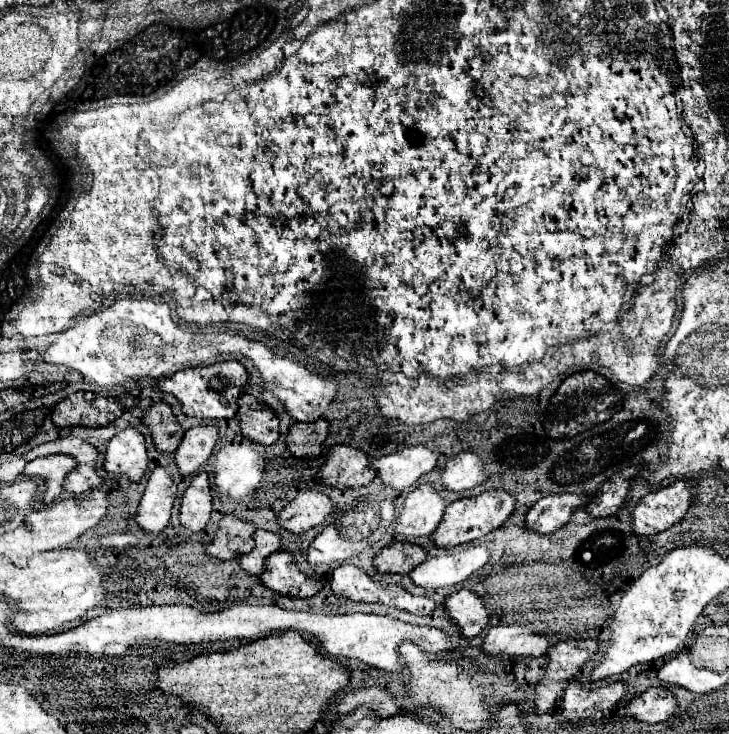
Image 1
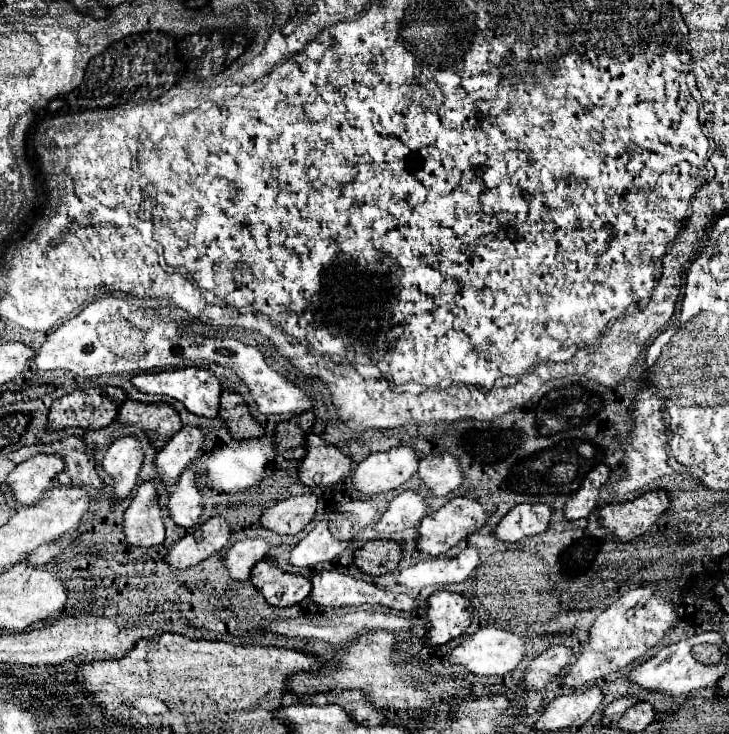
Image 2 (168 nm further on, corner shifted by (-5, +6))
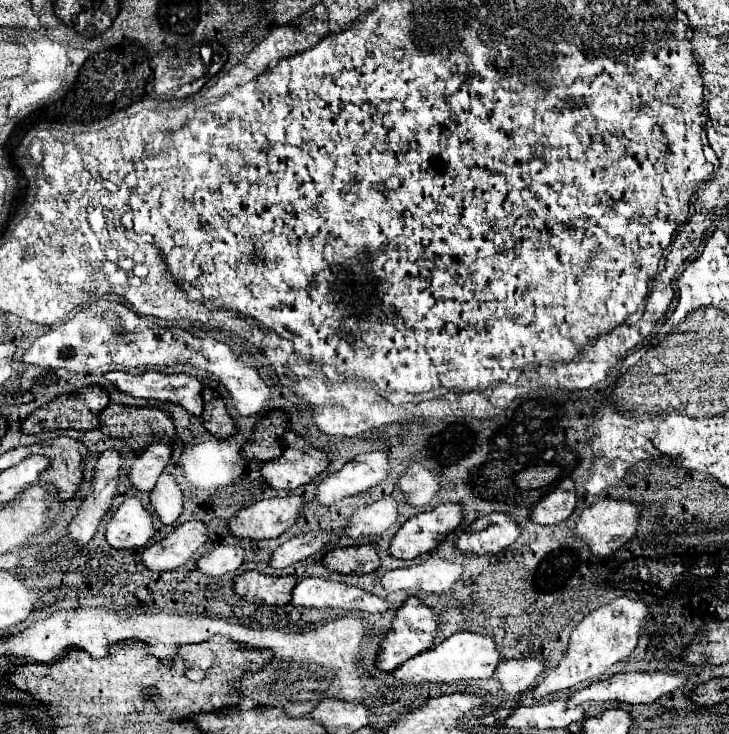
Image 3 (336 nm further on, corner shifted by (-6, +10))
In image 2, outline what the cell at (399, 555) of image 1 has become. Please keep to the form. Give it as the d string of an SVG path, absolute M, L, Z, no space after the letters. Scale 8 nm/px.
M371 540L365 542L353 554L353 564L371 576L381 576L393 572L401 560L401 546L391 540Z

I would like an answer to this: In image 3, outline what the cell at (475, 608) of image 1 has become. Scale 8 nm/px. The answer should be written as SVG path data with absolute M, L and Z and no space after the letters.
M410 596L402 604L402 608L398 610L398 614L396 614L396 618L392 622L392 630L382 640L382 650L378 654L378 664L376 666L380 670L384 670L384 672L392 672L394 668L402 666L406 660L430 650L440 626L442 626L442 622L440 622L440 616L434 612L434 608L424 604L420 598Z

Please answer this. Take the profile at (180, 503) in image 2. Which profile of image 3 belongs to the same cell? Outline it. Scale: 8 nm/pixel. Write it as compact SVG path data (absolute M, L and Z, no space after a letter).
M162 474L156 488L150 492L150 504L154 506L162 524L172 524L184 510L184 494L178 480L172 474Z

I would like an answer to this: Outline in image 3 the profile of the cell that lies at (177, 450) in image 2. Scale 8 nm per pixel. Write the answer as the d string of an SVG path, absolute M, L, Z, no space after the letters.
M158 440L152 442L134 462L130 470L130 482L136 490L142 492L152 492L160 474L172 460L172 448L174 440Z

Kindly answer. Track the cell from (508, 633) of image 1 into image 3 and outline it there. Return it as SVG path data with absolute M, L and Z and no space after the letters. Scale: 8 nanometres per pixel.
M462 630L446 638L440 646L434 646L428 652L422 652L420 656L408 660L400 668L396 668L392 674L406 682L454 682L454 680L474 680L474 678L492 678L496 666L500 664L500 650L496 646L496 640L486 634Z

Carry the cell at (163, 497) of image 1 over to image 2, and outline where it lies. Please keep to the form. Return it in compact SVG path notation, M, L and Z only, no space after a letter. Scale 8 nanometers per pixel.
M153 482L137 488L131 506L123 516L123 534L129 546L157 546L165 540L161 508L157 506L157 490Z

